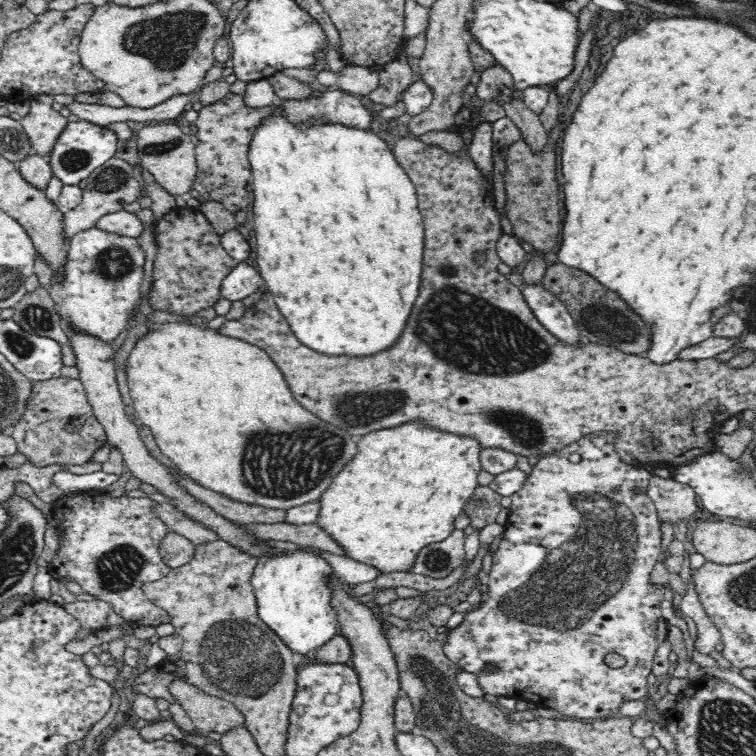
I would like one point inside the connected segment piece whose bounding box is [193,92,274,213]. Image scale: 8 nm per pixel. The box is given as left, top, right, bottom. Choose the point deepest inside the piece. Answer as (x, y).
(225, 129)

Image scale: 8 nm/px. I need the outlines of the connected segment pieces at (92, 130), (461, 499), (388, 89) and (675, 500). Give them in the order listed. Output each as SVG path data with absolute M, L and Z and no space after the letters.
M87 121L70 122L60 132L54 146L48 155L52 175L64 186L78 185L82 180L88 179L94 169L106 164L117 151L116 135L107 128L94 125Z
M418 418L363 434L355 443L354 456L336 473L320 496L317 523L340 542L348 557L377 567L380 574L408 572L424 546L442 542L452 534L456 519L478 484L478 474L483 469L480 462L482 445L476 437L450 433L426 425L426 421Z
M404 59L390 62L380 75L381 84L377 90L367 94L368 100L377 104L394 105L412 82L412 70Z
M648 461L644 470L649 474L649 487L647 495L656 505L656 510L660 521L682 522L683 518L691 518L690 515L696 509L696 496L693 488L680 484L670 476L664 478L654 473L654 465Z

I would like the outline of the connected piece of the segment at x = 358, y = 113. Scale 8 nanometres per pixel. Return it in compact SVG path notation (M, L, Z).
M344 91L324 92L320 98L308 98L299 102L298 100L283 100L280 108L285 110L290 122L338 122L339 124L352 125L360 129L370 129L374 119L370 108L364 106L360 97L346 94Z

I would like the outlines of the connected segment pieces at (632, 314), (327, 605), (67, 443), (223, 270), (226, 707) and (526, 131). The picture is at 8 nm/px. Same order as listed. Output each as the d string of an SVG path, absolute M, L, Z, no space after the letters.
M554 263L545 270L541 286L556 295L567 307L584 341L608 346L624 354L645 355L652 348L652 325L641 318L620 294L596 282L590 273L564 263Z
M300 545L294 550L272 550L255 558L256 566L252 570L251 584L258 604L260 618L297 654L308 654L327 643L336 634L336 611L332 605L333 582L330 578L335 571L330 562L315 552L313 548Z
M63 376L33 383L28 410L24 418L11 429L10 434L17 442L19 452L39 467L51 464L85 466L91 454L107 442L105 428L93 414L93 408L86 399L85 389L81 387L79 381Z
M174 206L158 222L156 240L153 282L148 293L152 309L195 314L214 307L221 297L221 282L240 261L225 251L221 235L213 230L206 215L199 209Z
M176 678L171 682L168 690L174 700L187 712L195 728L204 734L211 730L222 734L233 726L243 724L243 714L231 702L206 694L203 690L200 690L200 687L194 686L187 679Z
M515 98L509 104L504 104L504 101L500 101L499 105L505 108L506 115L519 128L521 139L531 150L531 153L540 154L540 152L544 152L544 148L546 148L550 140L544 127L542 127L539 116L530 111L524 105L524 102Z

